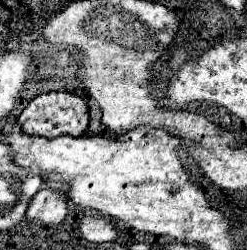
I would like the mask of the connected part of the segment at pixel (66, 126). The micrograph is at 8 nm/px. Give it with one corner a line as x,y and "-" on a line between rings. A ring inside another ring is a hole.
51,91
35,97
17,117
27,135
59,137
81,135
89,125
85,101
69,91

